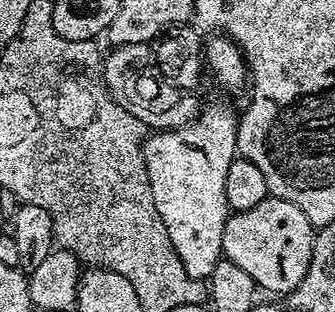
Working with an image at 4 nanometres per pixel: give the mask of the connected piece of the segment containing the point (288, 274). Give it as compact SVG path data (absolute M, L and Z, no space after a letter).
M269 196L257 204L257 208L240 210L228 217L223 236L223 257L245 268L260 291L287 296L298 288L301 280L305 280L314 243L313 227L305 212L285 200Z

